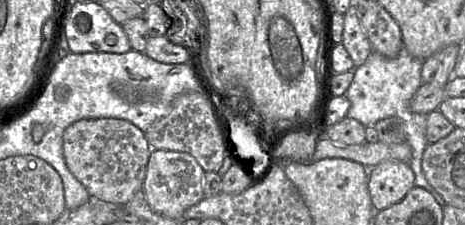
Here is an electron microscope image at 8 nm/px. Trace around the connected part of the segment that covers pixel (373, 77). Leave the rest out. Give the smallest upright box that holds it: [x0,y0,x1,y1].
[343,48,446,208]

